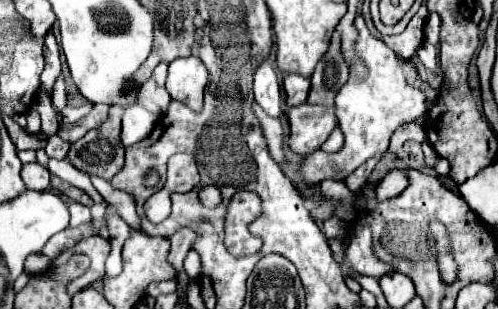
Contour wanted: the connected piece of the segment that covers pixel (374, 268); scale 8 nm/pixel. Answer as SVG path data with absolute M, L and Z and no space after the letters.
M360 226L354 232L354 238L350 240L350 246L346 250L344 260L340 262L344 272L356 272L364 276L382 278L384 274L392 272L388 264L382 264L374 252L372 252L372 232L368 226Z

